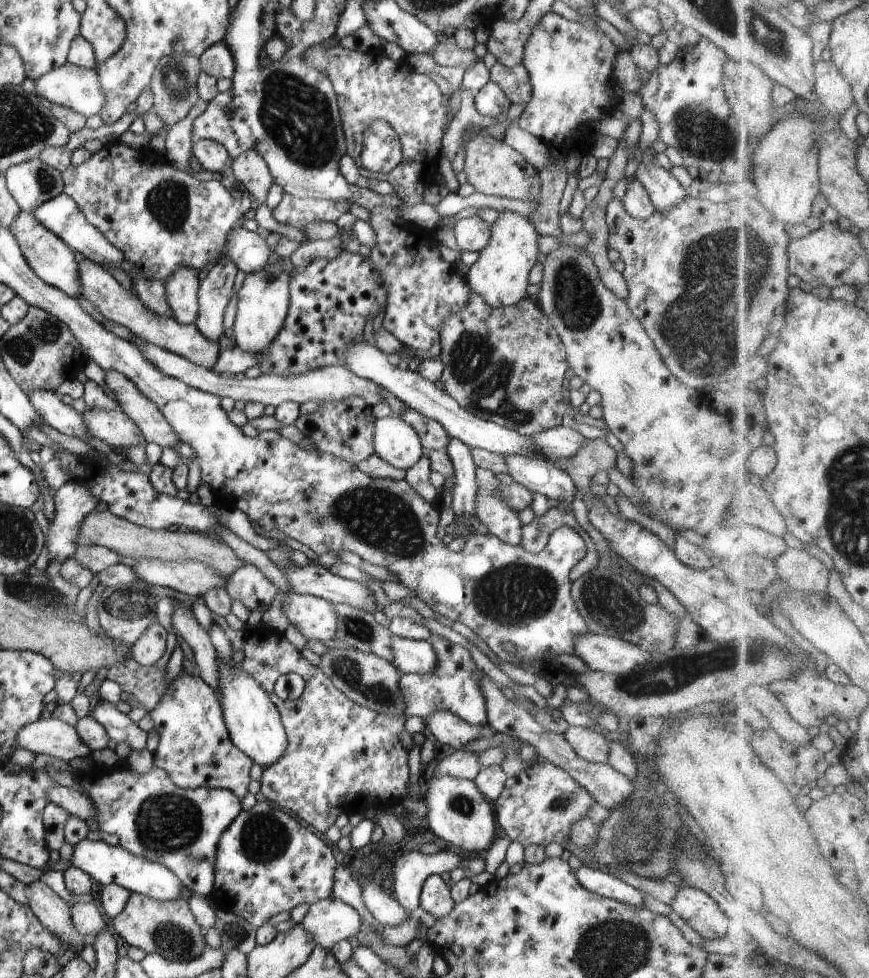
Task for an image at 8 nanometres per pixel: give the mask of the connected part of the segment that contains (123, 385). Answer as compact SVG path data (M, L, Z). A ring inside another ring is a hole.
M106 371L104 384L110 390L110 396L117 402L118 408L139 426L147 442L155 442L162 448L173 448L178 444L180 441L178 435L164 415L131 380L121 372Z

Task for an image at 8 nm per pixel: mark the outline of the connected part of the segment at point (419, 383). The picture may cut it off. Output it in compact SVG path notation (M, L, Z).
M364 341L362 343L356 342L347 347L344 357L345 368L352 371L356 376L371 380L383 389L392 392L408 408L439 422L451 438L460 439L471 449L484 449L504 456L520 455L531 459L538 458L533 437L521 435L515 430L475 417L463 406L459 406L458 402L445 390L437 388L435 383L420 376L418 371L412 372L409 369L402 370L398 366L392 366L386 355L385 352L370 346Z

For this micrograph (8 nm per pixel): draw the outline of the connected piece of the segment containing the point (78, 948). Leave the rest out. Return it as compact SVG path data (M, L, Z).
M40 879L26 886L28 906L36 918L55 935L58 935L80 955L84 948L85 936L73 925L71 907Z

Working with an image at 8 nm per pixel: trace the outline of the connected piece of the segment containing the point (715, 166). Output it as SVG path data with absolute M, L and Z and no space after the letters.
M702 37L692 48L682 47L680 52L670 63L659 64L641 86L640 96L646 107L660 123L659 142L673 146L683 158L683 167L693 179L708 181L709 183L750 183L756 178L755 150L756 142L752 142L748 133L741 133L736 127L734 134L726 128L726 120L730 118L731 106L728 104L723 89L723 70L727 54L708 38Z

